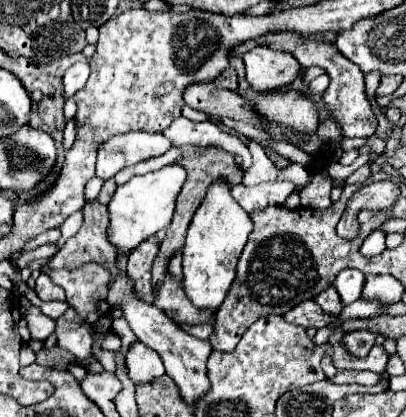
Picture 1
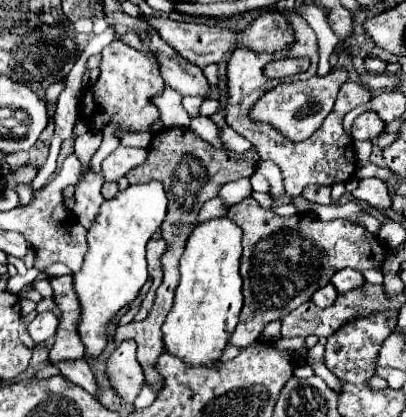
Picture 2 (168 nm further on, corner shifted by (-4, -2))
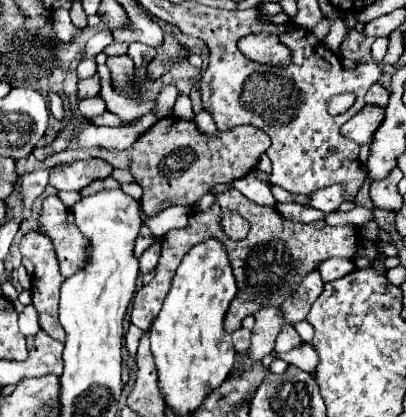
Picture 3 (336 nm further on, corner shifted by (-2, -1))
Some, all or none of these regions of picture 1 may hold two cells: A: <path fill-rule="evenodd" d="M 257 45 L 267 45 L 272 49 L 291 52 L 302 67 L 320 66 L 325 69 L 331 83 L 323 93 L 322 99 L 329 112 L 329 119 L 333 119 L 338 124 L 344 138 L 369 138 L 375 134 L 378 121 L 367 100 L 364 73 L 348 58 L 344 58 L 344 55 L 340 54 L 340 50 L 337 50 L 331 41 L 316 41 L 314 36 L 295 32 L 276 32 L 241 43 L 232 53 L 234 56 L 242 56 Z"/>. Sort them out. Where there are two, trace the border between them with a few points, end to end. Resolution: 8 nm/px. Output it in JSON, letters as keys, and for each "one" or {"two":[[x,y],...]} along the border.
{"A":"one"}

